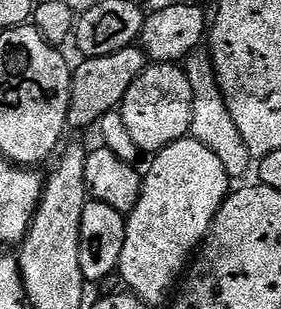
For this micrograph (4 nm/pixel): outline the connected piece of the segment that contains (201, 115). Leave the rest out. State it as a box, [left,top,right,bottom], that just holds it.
[184,51,252,179]

